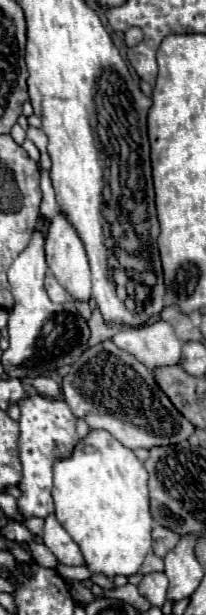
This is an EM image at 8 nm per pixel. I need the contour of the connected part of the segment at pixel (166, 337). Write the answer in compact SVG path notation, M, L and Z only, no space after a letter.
M159 319L143 327L127 327L113 335L113 343L137 357L147 369L175 365L181 357L181 345L173 327Z

